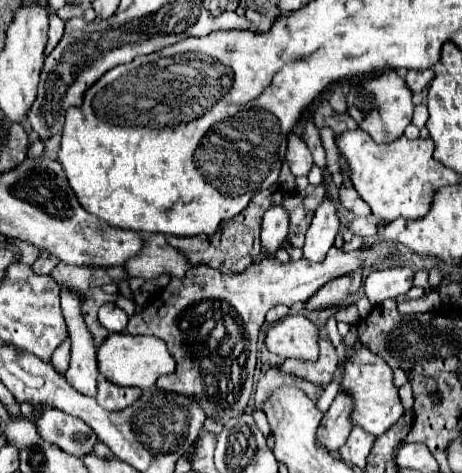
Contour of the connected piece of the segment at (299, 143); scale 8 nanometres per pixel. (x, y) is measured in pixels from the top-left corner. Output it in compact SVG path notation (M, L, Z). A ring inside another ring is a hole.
M291 132L291 136L287 138L287 154L285 160L293 172L293 176L307 176L311 166L313 166L313 158L311 158L311 150L307 148L307 144L295 136Z

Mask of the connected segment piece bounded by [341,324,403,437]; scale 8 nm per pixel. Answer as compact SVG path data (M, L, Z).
M351 324L349 334L343 338L345 360L341 364L341 390L345 390L353 398L351 424L361 426L367 434L381 436L403 415L403 406L397 396L397 388L393 386L393 370L371 350L359 348L353 350L357 342L357 324Z

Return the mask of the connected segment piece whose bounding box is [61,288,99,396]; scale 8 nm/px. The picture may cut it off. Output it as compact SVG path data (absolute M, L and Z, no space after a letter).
M63 288L61 304L63 304L63 314L67 320L69 340L71 340L71 357L65 378L77 392L81 392L85 396L95 396L99 370L97 370L97 362L95 362L95 358L97 358L95 344L83 322L83 314L79 308L81 298L75 292Z

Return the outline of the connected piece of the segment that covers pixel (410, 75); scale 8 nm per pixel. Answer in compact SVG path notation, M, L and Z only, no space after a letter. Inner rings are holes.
M429 68L429 70L407 70L405 72L405 80L407 80L407 86L411 88L413 94L419 94L431 80L433 80L435 72Z

